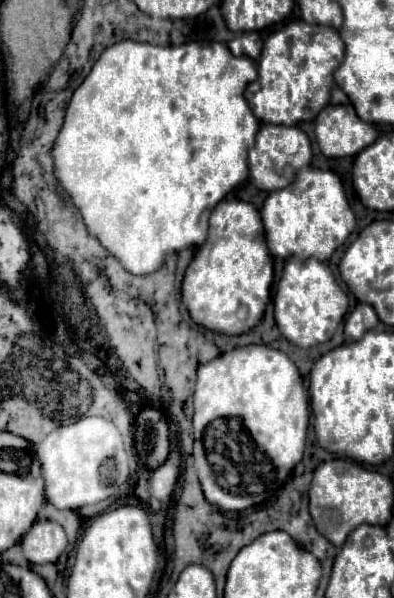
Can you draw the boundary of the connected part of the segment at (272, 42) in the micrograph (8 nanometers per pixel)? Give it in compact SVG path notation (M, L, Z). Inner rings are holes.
M296 20L272 32L264 42L264 50L258 60L258 80L246 88L246 100L254 116L262 122L286 126L314 120L330 100L334 84L332 72L342 62L342 56L344 44L336 28Z

